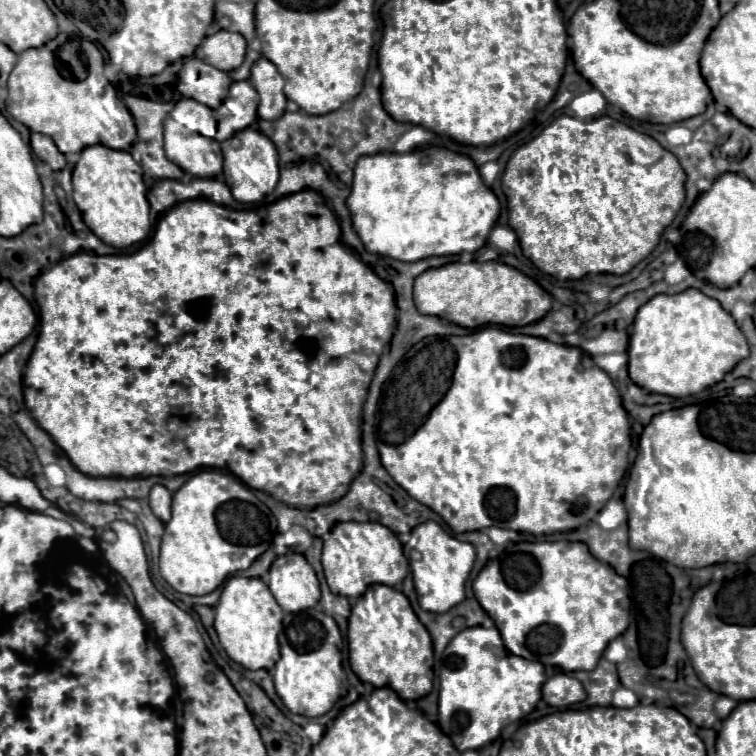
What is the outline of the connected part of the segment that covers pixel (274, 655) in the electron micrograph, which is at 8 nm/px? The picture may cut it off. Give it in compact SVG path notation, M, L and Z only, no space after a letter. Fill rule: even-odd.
M232 576L226 580L220 602L216 604L214 628L222 648L234 662L242 664L248 670L272 670L276 660L280 658L278 632L282 628L282 616L282 608L274 600L270 588L262 582L262 578Z

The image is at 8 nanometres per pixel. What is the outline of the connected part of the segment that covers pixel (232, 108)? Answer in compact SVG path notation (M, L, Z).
M232 82L230 96L218 110L214 110L214 118L218 122L218 134L216 140L224 142L226 138L232 138L236 132L248 128L258 120L258 92L254 86L244 82Z

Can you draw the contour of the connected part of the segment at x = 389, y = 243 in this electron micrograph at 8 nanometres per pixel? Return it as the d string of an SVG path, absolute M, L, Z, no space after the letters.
M430 146L428 150L414 150L414 152L406 152L406 154L398 154L398 152L380 152L380 154L370 154L370 156L362 156L356 162L354 168L354 180L352 180L352 192L346 200L346 206L352 214L352 226L356 230L356 234L360 236L364 248L372 254L380 254L380 256L390 256L394 260L402 260L402 262L416 262L422 258L430 258L430 256L452 256L452 254L460 254L460 252L476 252L478 248L484 246L488 232L492 230L492 226L498 220L498 212L500 212L500 202L494 196L494 192L490 188L486 188L486 184L480 178L480 172L476 168L476 164L472 164L472 160L468 156L460 156L448 148L438 148L438 146Z

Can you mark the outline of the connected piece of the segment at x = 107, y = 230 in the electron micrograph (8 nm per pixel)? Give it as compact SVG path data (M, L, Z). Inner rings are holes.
M96 144L82 150L80 160L72 172L74 202L82 212L84 224L106 244L126 248L144 240L150 232L150 204L146 200L146 186L142 168L124 150L112 150Z

